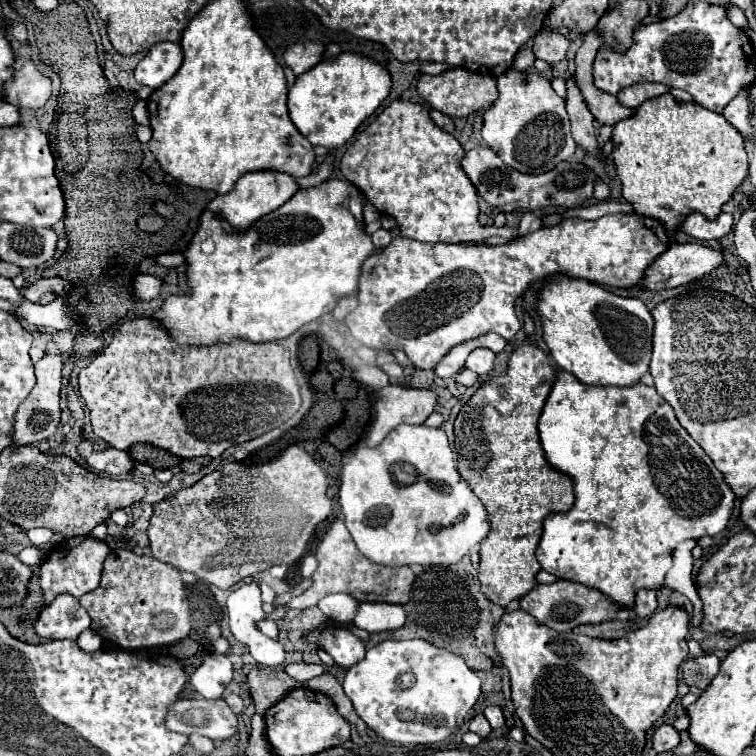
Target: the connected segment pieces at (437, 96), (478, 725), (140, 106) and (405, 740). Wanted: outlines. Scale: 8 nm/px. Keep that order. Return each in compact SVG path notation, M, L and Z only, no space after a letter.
M453 68L437 76L423 74L417 82L417 90L423 96L423 100L429 102L435 110L443 112L449 118L463 118L493 104L493 100L497 98L497 80L495 76L469 72L467 68Z
M477 714L469 722L469 730L475 732L475 734L479 734L479 736L483 736L483 738L487 738L489 732L491 732L491 726L489 726L489 722L487 722L487 718L483 714Z
M137 100L135 106L133 106L133 118L135 118L137 122L149 126L149 118L147 118L147 116L149 116L149 112L147 112L147 108L145 108L145 100Z
M385 640L351 666L343 682L355 712L381 738L399 744L445 742L459 730L481 694L481 680L465 660L425 640Z

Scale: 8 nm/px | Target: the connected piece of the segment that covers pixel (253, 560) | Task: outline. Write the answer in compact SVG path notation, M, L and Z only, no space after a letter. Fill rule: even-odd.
M289 446L277 460L267 464L229 462L219 472L211 472L197 484L161 500L155 504L147 536L151 538L151 554L157 560L173 564L181 572L193 572L203 582L225 590L273 564L297 562L305 554L315 526L325 520L329 512L331 500L327 496L327 476L323 468L303 448Z

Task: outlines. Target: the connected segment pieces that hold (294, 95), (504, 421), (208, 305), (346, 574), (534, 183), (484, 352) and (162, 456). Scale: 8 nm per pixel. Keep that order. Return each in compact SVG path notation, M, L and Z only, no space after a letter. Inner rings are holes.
M343 52L335 60L323 60L295 78L287 98L289 118L313 146L333 150L343 146L355 134L359 124L379 108L389 94L389 88L391 78L381 64L361 54Z
M521 344L515 348L509 358L509 368L503 376L491 378L481 384L481 388L469 398L469 402L461 408L455 420L455 450L459 454L457 468L465 478L475 496L485 504L487 520L491 530L487 538L481 540L481 562L479 562L479 582L481 592L499 606L507 606L511 600L523 598L529 590L537 586L537 572L541 564L535 558L535 550L541 540L543 520L553 512L567 512L573 506L573 482L569 476L553 470L539 444L537 420L541 408L551 392L555 380L555 364L551 358L541 352L537 346Z
M325 180L321 186L313 186L313 188L307 188L307 190L297 190L293 194L293 198L289 198L289 202L285 202L281 208L277 208L275 212L263 216L261 220L257 220L247 234L237 234L237 232L223 232L221 228L221 220L205 210L201 214L201 224L199 224L199 230L197 234L193 236L187 252L185 252L185 258L187 258L187 282L191 286L191 294L189 296L169 296L163 304L163 310L159 310L155 314L155 318L159 318L163 322L163 326L167 330L173 332L173 336L177 338L179 344L199 344L199 346L205 346L205 344L215 344L215 342L229 342L231 338L247 338L251 342L271 342L271 340L279 340L279 338L287 338L291 336L293 332L297 332L301 326L321 318L323 314L331 312L335 308L335 302L339 302L341 298L345 296L351 296L357 292L357 280L359 280L359 274L361 274L361 264L367 256L371 256L375 252L375 246L371 242L371 236L365 232L365 222L361 218L359 222L359 214L363 214L363 196L361 192L357 190L355 184L349 184L347 180ZM205 242L211 242L211 250L203 250L203 244Z
M337 518L327 534L323 536L323 540L317 544L315 550L315 558L317 558L317 570L313 572L313 584L297 598L293 598L289 604L293 606L291 610L303 610L303 608L311 608L317 606L317 602L329 594L337 594L337 592L347 592L351 596L355 596L359 602L395 602L395 604L405 604L409 600L411 594L411 586L415 580L415 574L409 566L381 566L375 564L371 560L367 560L357 544L353 542L343 518Z
M479 146L465 154L463 170L467 172L473 186L479 190L481 198L491 206L497 206L501 212L515 212L515 210L545 210L545 208L577 208L583 206L587 200L593 198L593 188L597 174L579 162L561 162L551 172L539 176L527 176L513 168L509 168L491 148Z
M475 348L475 350L471 350L471 354L465 362L465 368L483 376L493 370L493 360L495 360L495 354L489 348Z
M135 444L129 448L129 456L137 462L145 462L153 468L173 468L181 462L181 458L165 452L165 450L159 450L151 444Z

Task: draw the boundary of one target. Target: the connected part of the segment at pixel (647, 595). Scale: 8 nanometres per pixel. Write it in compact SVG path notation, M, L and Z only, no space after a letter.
M639 590L635 596L635 612L637 616L651 616L657 608L655 590Z

